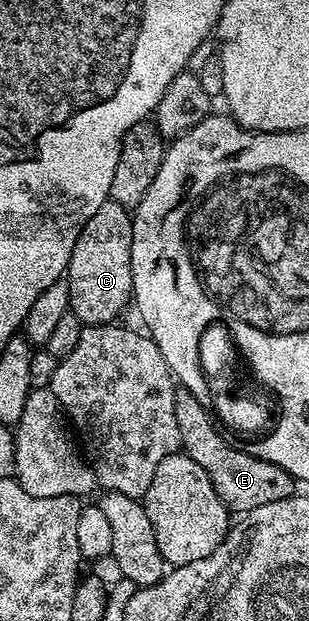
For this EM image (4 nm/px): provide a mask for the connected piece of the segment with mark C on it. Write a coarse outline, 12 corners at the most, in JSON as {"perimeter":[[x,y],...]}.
{"perimeter":[[108,197],[85,221],[69,310],[114,324],[133,299],[132,212]]}

